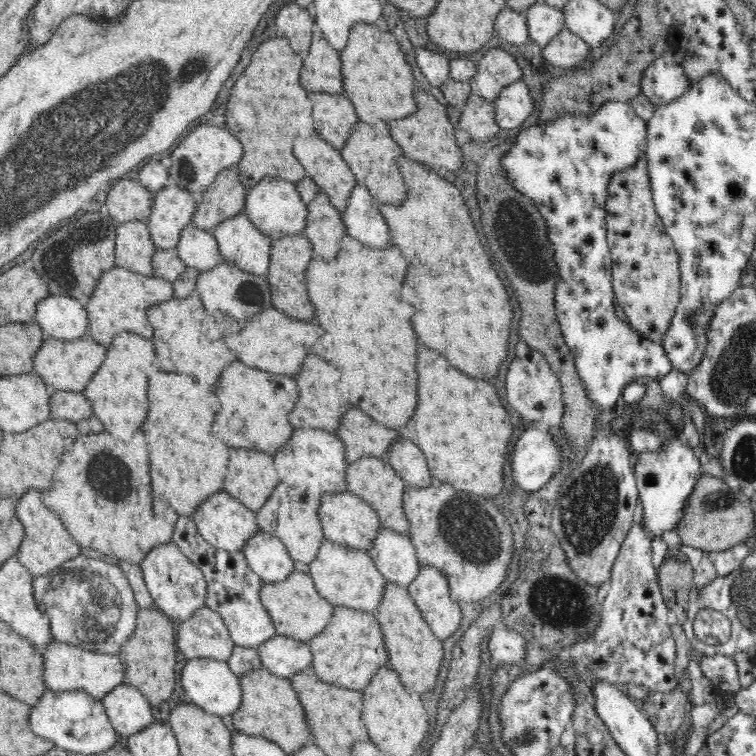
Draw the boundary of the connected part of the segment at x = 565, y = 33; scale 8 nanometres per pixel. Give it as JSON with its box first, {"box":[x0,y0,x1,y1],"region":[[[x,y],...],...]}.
{"box":[542,29,590,68],"region":[[[565,29],[542,47],[542,57],[555,68],[580,66],[588,58],[590,49],[588,43],[574,32]]]}

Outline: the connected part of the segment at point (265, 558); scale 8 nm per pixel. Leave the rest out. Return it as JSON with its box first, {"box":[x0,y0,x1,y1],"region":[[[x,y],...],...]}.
{"box":[242,530,294,582],"region":[[[262,530],[248,538],[242,553],[248,566],[263,582],[280,582],[294,572],[294,559],[280,539]]]}

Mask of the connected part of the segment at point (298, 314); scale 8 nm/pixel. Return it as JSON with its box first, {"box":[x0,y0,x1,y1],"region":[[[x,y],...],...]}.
{"box":[265,233,316,320],"region":[[[301,233],[280,237],[272,241],[269,270],[265,275],[271,288],[272,306],[297,320],[300,320],[300,318],[302,320],[314,318],[314,308],[312,308],[312,302],[308,300],[308,290],[304,288],[306,286],[305,273],[308,269],[308,264],[310,264],[310,260],[316,257],[310,239]]]}

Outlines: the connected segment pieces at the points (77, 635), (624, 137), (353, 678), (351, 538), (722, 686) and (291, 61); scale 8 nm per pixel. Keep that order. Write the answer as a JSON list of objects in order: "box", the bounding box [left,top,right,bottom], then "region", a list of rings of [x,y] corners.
[{"box":[32,555,140,655],"region":[[[78,555],[44,576],[32,576],[32,591],[36,606],[50,619],[50,631],[56,641],[118,655],[136,628],[136,612],[140,608],[132,587],[118,564],[108,563],[103,558]]]},{"box":[501,101,672,406],"region":[[[606,101],[597,108],[596,112],[585,114],[575,113],[560,113],[552,120],[543,124],[543,121],[537,121],[536,124],[523,126],[518,133],[512,148],[501,158],[501,166],[505,169],[504,175],[508,177],[508,183],[514,184],[514,189],[524,192],[528,198],[532,198],[540,210],[540,214],[546,218],[548,222],[548,238],[550,238],[549,244],[552,247],[553,260],[560,268],[560,282],[555,289],[555,310],[558,312],[558,323],[560,323],[561,335],[566,341],[569,352],[572,352],[574,359],[574,365],[580,375],[580,382],[584,383],[588,398],[592,399],[592,402],[597,406],[612,406],[618,402],[618,399],[624,397],[625,387],[632,381],[646,380],[648,378],[660,379],[666,376],[670,370],[672,370],[670,361],[668,360],[668,353],[664,351],[661,344],[654,344],[648,340],[642,339],[636,331],[632,330],[628,323],[619,320],[615,316],[615,309],[613,304],[613,298],[615,293],[613,292],[612,272],[611,269],[611,254],[610,247],[607,241],[607,226],[606,226],[606,196],[608,196],[608,182],[612,178],[614,172],[620,172],[622,168],[630,168],[630,166],[636,164],[640,160],[642,150],[647,149],[647,122],[645,119],[640,118],[636,111],[631,107],[630,103],[620,101]]]},{"box":[308,606,388,693],"region":[[[333,606],[328,626],[314,636],[308,646],[312,651],[312,670],[320,680],[359,693],[368,686],[372,672],[378,672],[380,666],[388,666],[388,653],[376,617],[354,608]]]},{"box":[318,491,382,552],"region":[[[348,491],[322,493],[320,506],[318,506],[318,518],[326,539],[366,552],[373,546],[372,540],[376,538],[376,532],[382,527],[376,511],[372,510],[364,499]]]},{"box":[699,654,740,693],"region":[[[722,654],[714,656],[700,656],[699,665],[703,676],[710,680],[712,688],[721,692],[737,693],[740,690],[738,667],[732,656]]]},{"box":[226,39,315,193],"region":[[[266,39],[252,54],[252,62],[244,70],[242,78],[238,78],[230,90],[226,106],[226,127],[243,146],[243,155],[236,169],[237,178],[244,184],[247,193],[264,176],[278,176],[291,183],[300,182],[307,176],[292,152],[292,142],[296,136],[315,133],[312,108],[306,96],[308,92],[300,85],[303,65],[303,55],[291,47],[288,39]]]}]

